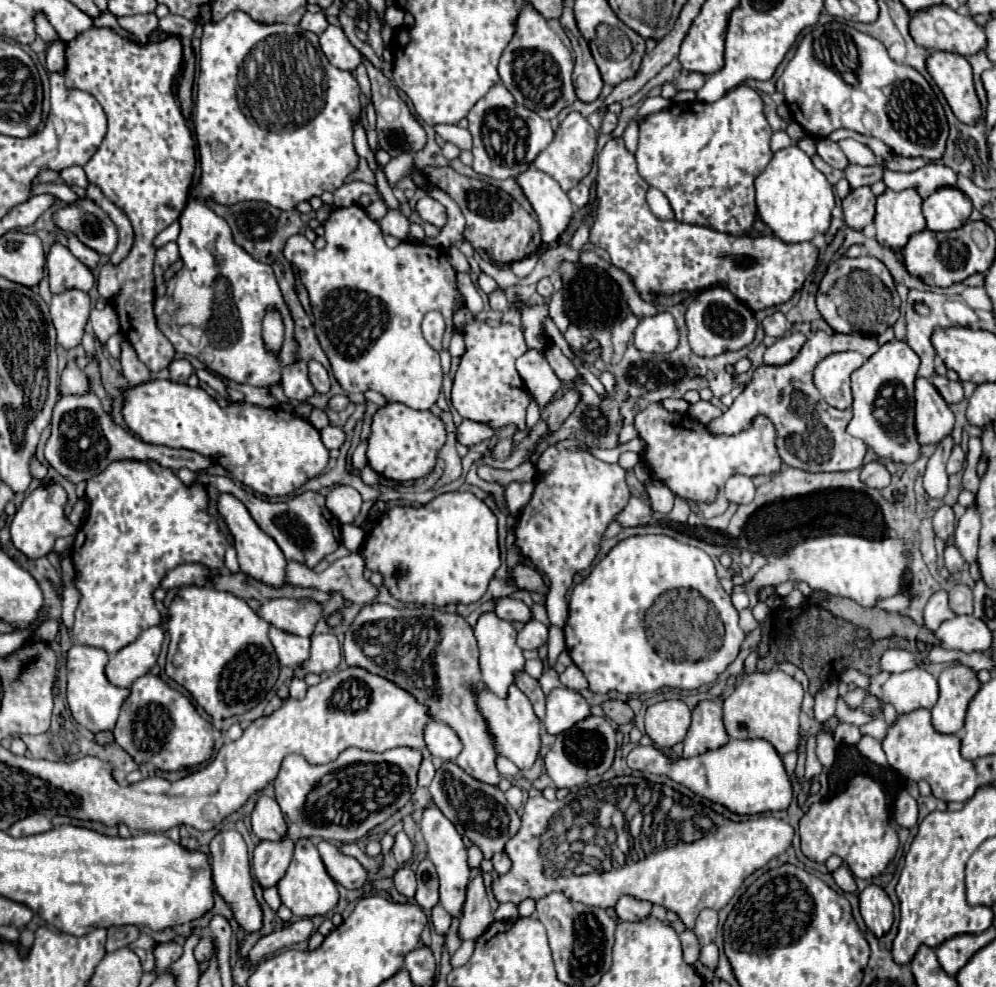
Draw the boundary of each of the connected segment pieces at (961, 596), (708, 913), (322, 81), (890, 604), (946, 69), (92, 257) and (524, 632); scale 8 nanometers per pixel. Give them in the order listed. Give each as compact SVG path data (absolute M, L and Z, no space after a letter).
M956 584L950 590L950 608L954 614L972 614L972 590L966 584Z
M705 908L700 912L694 928L701 946L713 942L714 936L716 936L716 928L718 928L718 912Z
M230 12L224 20L218 24L204 24L204 34L201 37L200 45L200 78L197 80L197 98L194 102L193 124L194 135L199 151L199 163L202 169L198 186L192 188L192 198L196 200L214 200L218 204L236 204L236 202L246 202L246 200L256 200L256 202L268 202L280 210L290 210L296 208L298 202L310 200L312 196L320 196L322 192L334 192L340 188L346 180L346 176L356 170L358 166L358 154L352 144L352 126L354 118L358 118L360 112L360 88L356 78L346 72L338 70L332 64L328 64L328 58L320 50L318 36L314 32L306 32L300 26L290 26L290 24L258 24L250 20L244 12Z
M896 594L896 596L890 596L890 598L880 598L878 600L878 608L884 610L884 612L892 612L892 614L906 614L908 612L908 606L910 606L910 596L904 596L904 594Z
M934 52L926 66L956 118L964 124L976 124L980 120L980 100L976 96L970 62L960 54Z
M68 236L68 248L70 248L70 252L72 252L84 266L88 266L90 270L96 268L96 264L98 264L98 252L94 252L92 248L86 248L76 236Z
M528 620L524 624L524 628L518 632L518 640L516 644L522 648L522 650L534 650L534 648L540 648L544 642L548 640L548 626L544 626L542 622L538 620Z

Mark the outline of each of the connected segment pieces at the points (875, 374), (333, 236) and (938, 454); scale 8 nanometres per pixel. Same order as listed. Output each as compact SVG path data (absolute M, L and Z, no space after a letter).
M886 342L870 356L862 368L852 376L852 420L846 426L850 436L860 438L880 458L888 458L896 464L912 464L922 456L914 426L914 380L920 358L906 342Z
M348 206L348 208L336 208L332 210L330 218L324 222L324 238L326 238L326 246L322 250L316 250L312 244L308 244L306 236L304 234L296 234L289 238L285 244L283 254L285 258L298 270L300 270L301 281L310 296L310 306L312 306L312 316L316 316L316 332L318 332L318 340L320 340L320 346L322 350L326 352L328 360L332 362L334 366L334 376L336 380L340 382L340 386L346 390L346 392L366 392L366 390L376 390L380 394L384 394L390 402L402 402L414 410L428 410L436 400L438 400L443 381L443 371L441 367L440 354L424 340L422 336L422 330L420 330L420 322L424 318L426 312L430 310L440 310L440 314L444 316L446 320L446 332L444 332L444 348L448 348L450 344L450 338L454 334L454 306L456 306L456 298L460 296L460 290L458 290L458 284L456 284L456 270L452 270L450 262L448 262L448 256L442 248L428 248L424 244L418 244L418 242L400 242L400 246L396 248L388 248L384 238L382 238L382 230L378 226L376 220L368 218L368 214L360 208L360 206Z
M952 436L942 438L936 444L936 452L928 460L928 468L924 474L924 490L928 492L930 498L944 498L948 490L948 474L946 474L946 460L952 452L954 440Z

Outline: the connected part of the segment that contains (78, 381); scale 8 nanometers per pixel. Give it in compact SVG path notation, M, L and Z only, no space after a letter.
M76 362L66 364L66 368L62 372L62 380L60 380L60 392L73 395L90 392L90 384L88 384L84 372L80 368L76 368Z

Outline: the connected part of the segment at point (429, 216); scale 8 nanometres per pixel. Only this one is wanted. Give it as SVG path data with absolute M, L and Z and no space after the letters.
M430 196L422 198L422 200L418 202L416 210L418 210L418 214L422 216L422 220L434 224L436 228L442 228L442 226L446 224L446 208L444 208L440 202L432 200Z

